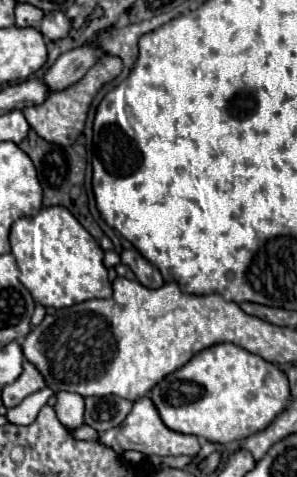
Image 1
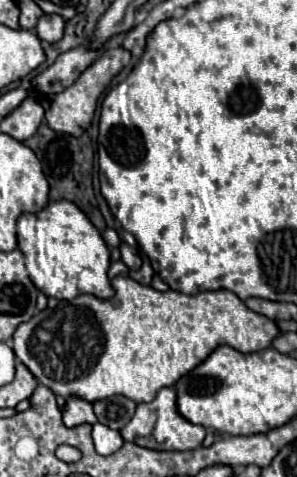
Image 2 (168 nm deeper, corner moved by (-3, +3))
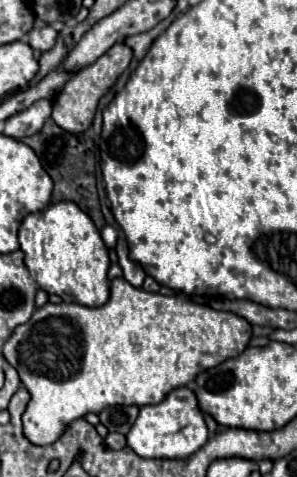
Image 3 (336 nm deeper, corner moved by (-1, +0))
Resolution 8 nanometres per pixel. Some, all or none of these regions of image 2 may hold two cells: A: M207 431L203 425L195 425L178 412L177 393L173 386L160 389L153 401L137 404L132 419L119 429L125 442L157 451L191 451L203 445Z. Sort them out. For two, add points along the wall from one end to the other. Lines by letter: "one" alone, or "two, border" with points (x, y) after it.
A: one

